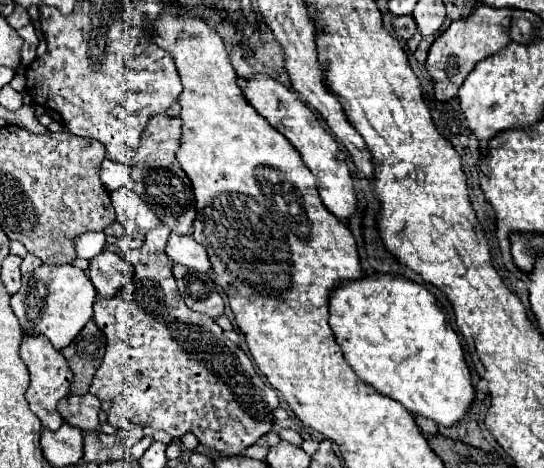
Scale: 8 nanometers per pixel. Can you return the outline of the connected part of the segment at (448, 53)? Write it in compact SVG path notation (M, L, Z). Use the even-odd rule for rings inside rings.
M468 16L462 20L454 20L446 32L442 32L434 44L428 50L426 58L426 70L430 72L434 80L434 96L440 102L448 102L458 96L458 88L462 86L464 78L470 74L470 70L484 58L500 52L510 44L508 30L504 30L498 24L488 24L482 18Z

